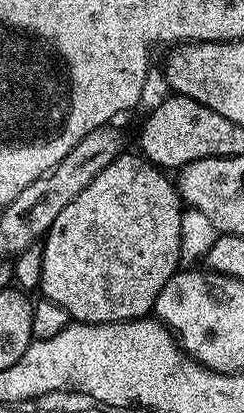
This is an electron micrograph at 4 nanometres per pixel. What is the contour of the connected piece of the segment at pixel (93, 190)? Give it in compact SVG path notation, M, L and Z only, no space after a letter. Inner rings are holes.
M126 151L120 157L116 157L107 167L103 167L103 171L99 171L99 175L95 175L95 179L91 179L91 183L87 183L87 187L83 187L83 191L79 191L79 195L75 195L75 199L71 199L71 203L67 203L67 207L63 207L63 211L59 211L59 219L55 219L55 223L43 237L45 250L43 251L40 292L45 292L42 293L44 300L59 303L59 307L63 307L63 311L67 311L74 322L86 325L102 325L112 321L135 321L139 317L152 314L159 291L163 291L165 284L172 279L174 273L178 272L179 266L182 264L180 221L183 202L177 191L177 186L170 178L168 181L165 178L168 176L152 161L136 152L134 153Z

